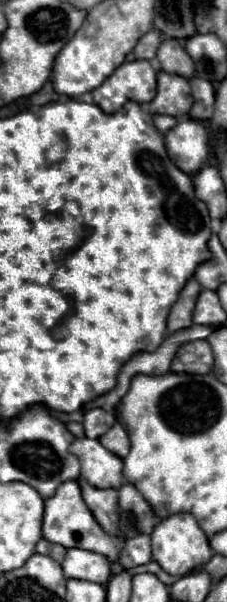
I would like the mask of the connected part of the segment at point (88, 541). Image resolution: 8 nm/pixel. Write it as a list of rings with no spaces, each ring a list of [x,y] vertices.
[[[75,481],[61,483],[59,491],[55,491],[55,495],[45,501],[43,537],[53,541],[53,543],[59,543],[59,545],[63,545],[67,549],[79,547],[79,549],[101,553],[111,563],[117,563],[117,565],[119,565],[119,551],[123,551],[123,541],[119,537],[115,537],[115,535],[107,535],[107,531],[103,531],[103,527],[99,527],[99,523],[91,515],[89,507],[83,503],[79,485]]]

